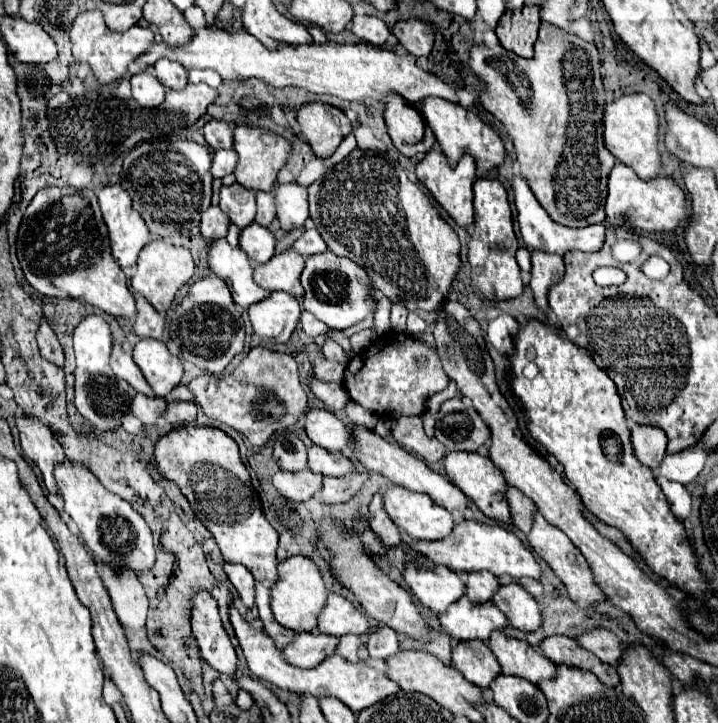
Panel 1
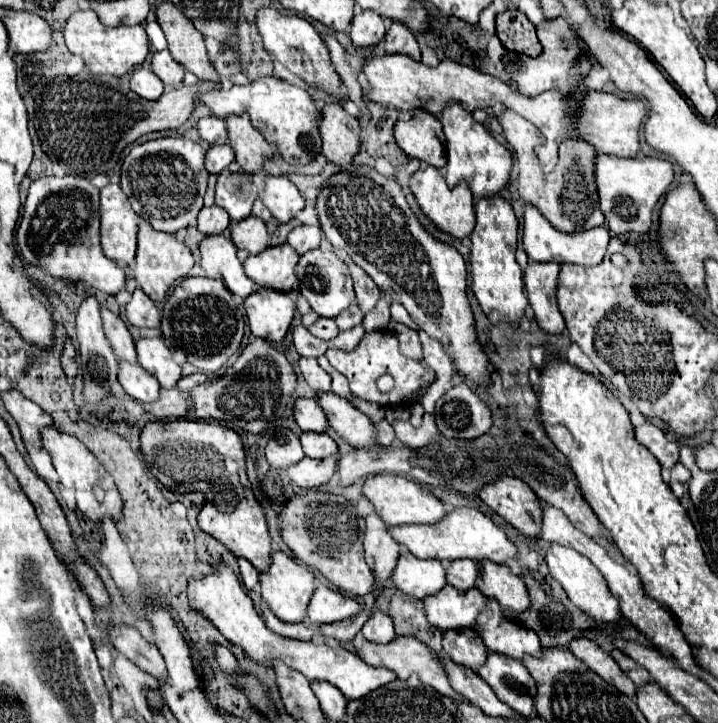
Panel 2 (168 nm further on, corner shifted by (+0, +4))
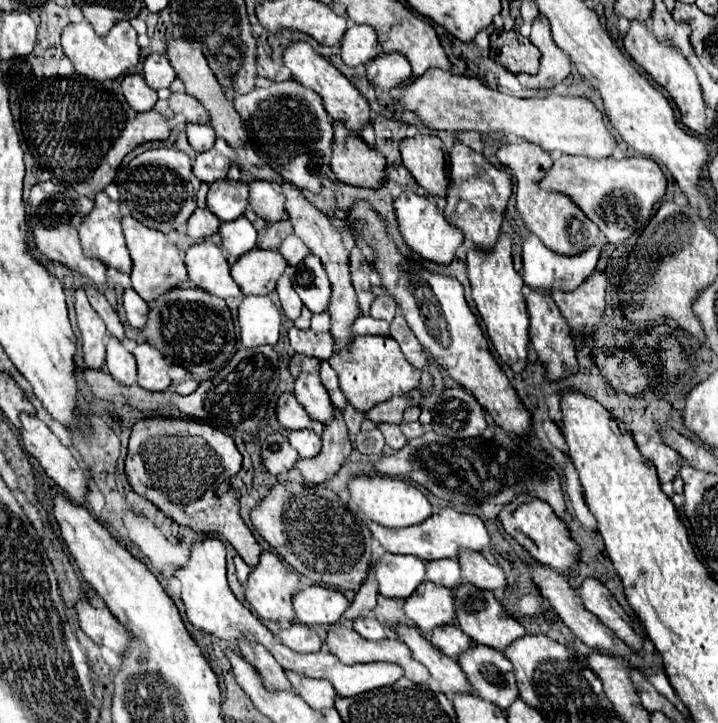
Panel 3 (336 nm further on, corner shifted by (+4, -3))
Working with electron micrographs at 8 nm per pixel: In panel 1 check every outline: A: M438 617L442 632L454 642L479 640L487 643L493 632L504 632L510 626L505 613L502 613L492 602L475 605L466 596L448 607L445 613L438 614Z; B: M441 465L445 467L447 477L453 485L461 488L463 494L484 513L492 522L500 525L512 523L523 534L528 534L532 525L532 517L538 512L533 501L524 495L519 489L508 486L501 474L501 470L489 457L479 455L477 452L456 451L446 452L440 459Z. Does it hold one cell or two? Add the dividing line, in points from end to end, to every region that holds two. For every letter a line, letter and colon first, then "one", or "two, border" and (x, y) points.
A: one
B: two, border (508, 486), (504, 491), (504, 497), (508, 505), (511, 522)

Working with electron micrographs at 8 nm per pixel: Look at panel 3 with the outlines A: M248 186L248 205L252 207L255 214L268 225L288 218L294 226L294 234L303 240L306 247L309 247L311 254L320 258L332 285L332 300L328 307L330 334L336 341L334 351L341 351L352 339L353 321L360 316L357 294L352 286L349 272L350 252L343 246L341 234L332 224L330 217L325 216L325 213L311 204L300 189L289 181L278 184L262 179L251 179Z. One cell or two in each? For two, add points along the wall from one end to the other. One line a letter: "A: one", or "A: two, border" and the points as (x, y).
A: two, border (282, 184), (281, 191), (285, 199), (284, 206), (288, 217)

